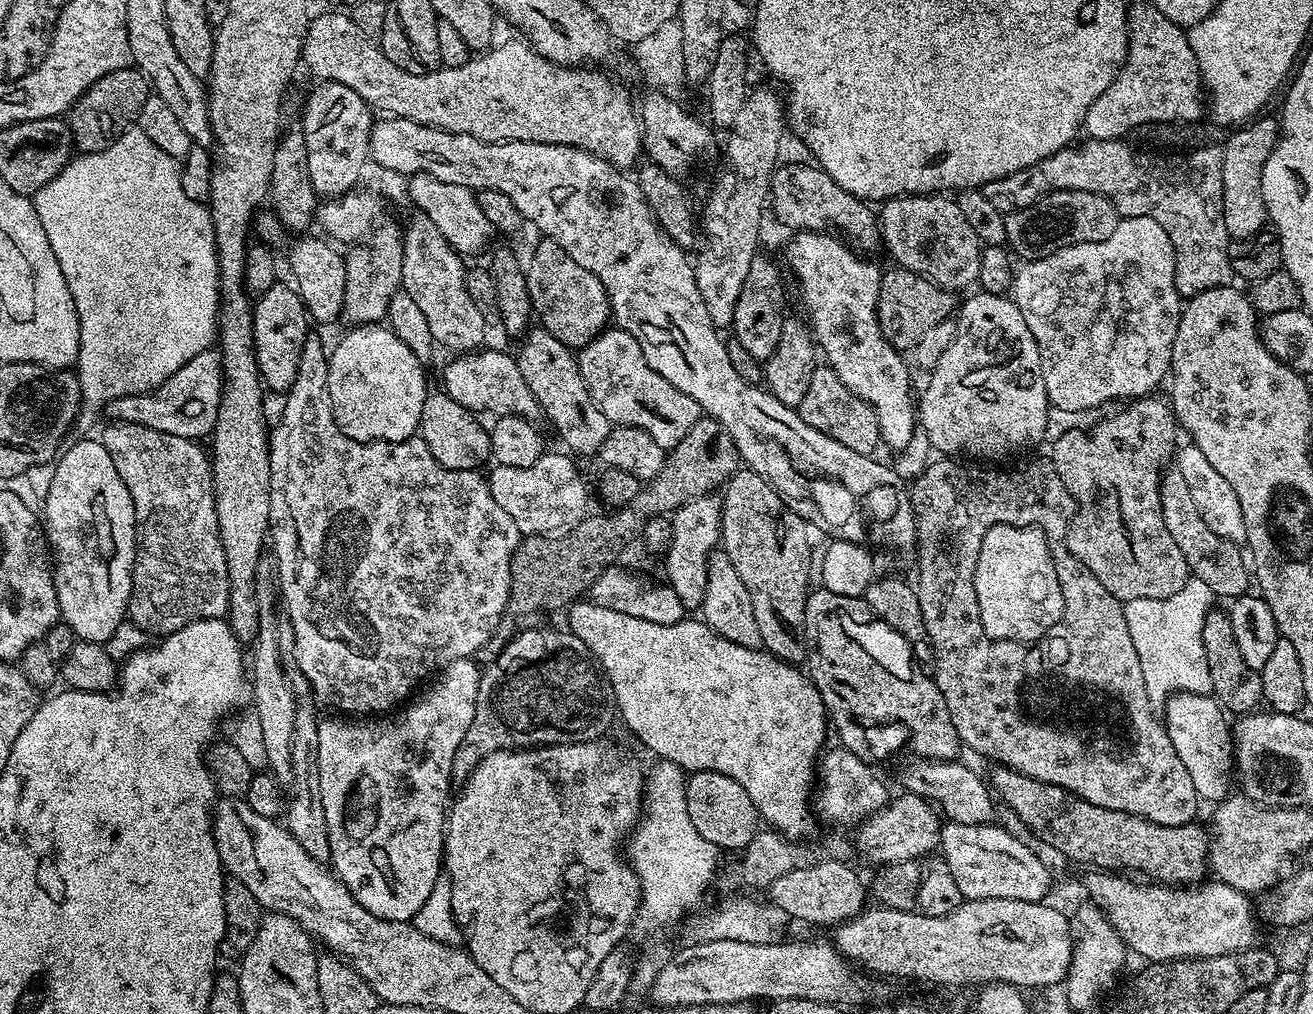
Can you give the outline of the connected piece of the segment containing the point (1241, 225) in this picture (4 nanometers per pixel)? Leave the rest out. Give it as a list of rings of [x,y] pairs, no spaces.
[[[1261,115],[1243,126],[1225,144],[1222,144],[1222,218],[1226,222],[1226,230],[1232,240],[1245,240],[1265,231],[1269,223],[1266,198],[1262,198],[1262,170],[1266,166],[1266,158],[1280,141],[1281,125],[1270,117]]]

